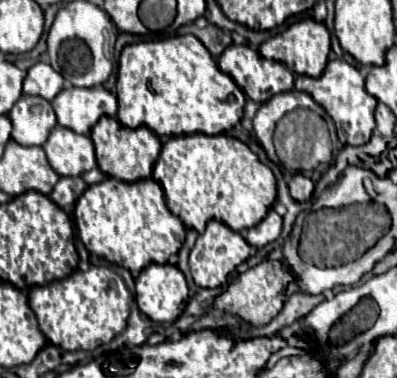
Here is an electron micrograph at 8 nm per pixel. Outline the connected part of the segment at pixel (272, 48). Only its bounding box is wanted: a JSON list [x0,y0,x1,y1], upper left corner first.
[262,18,330,78]

